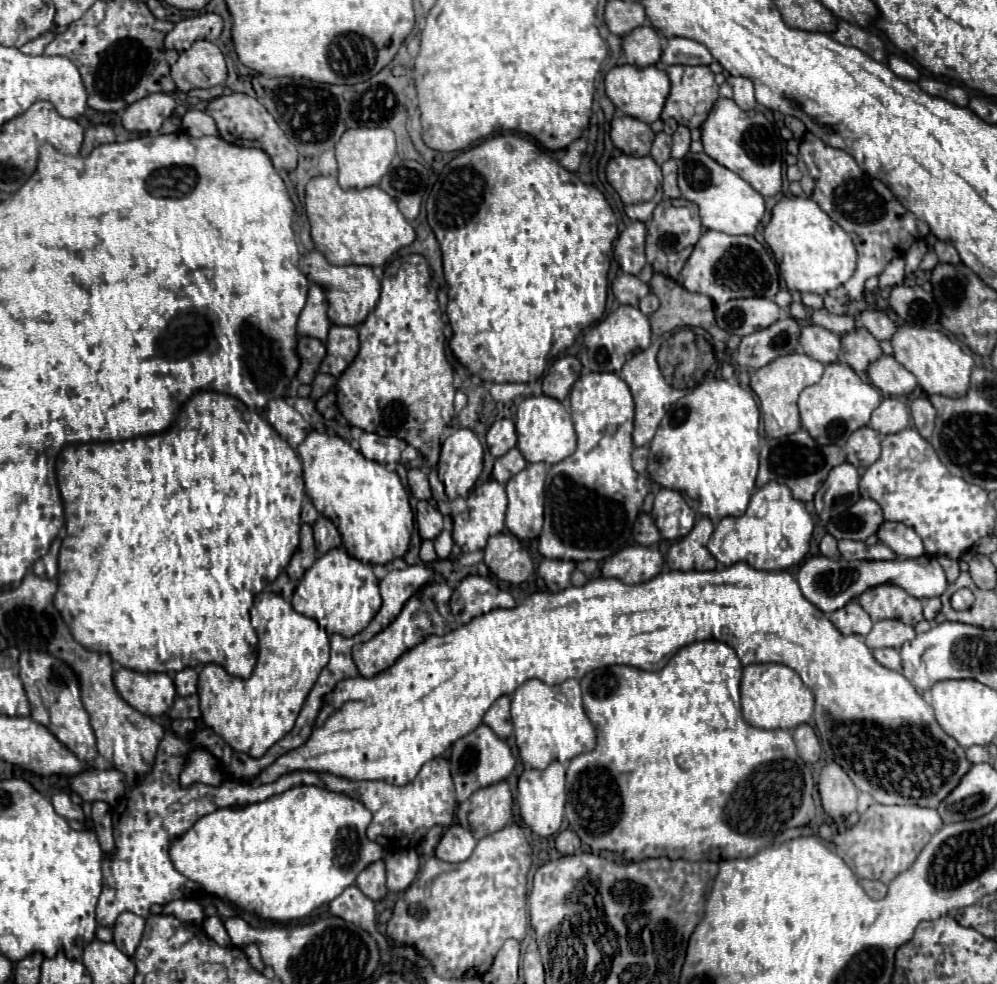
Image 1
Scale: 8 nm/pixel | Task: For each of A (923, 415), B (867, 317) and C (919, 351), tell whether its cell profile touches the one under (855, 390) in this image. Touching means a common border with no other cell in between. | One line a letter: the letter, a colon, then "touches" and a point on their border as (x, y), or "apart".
A: apart
B: apart
C: apart

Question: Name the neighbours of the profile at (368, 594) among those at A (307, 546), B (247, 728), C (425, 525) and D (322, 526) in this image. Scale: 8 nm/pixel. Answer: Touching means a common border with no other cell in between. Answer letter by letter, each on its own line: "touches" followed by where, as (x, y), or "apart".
A: touches (307, 568)
B: touches (309, 617)
C: apart
D: touches (329, 550)

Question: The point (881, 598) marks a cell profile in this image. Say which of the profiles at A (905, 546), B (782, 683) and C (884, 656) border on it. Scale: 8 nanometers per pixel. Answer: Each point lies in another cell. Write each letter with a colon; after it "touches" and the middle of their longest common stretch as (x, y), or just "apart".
A: apart
B: apart
C: apart

